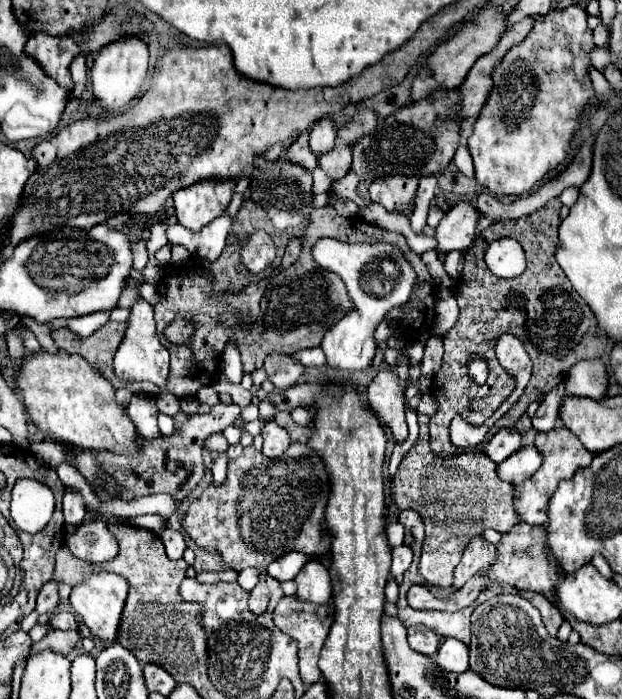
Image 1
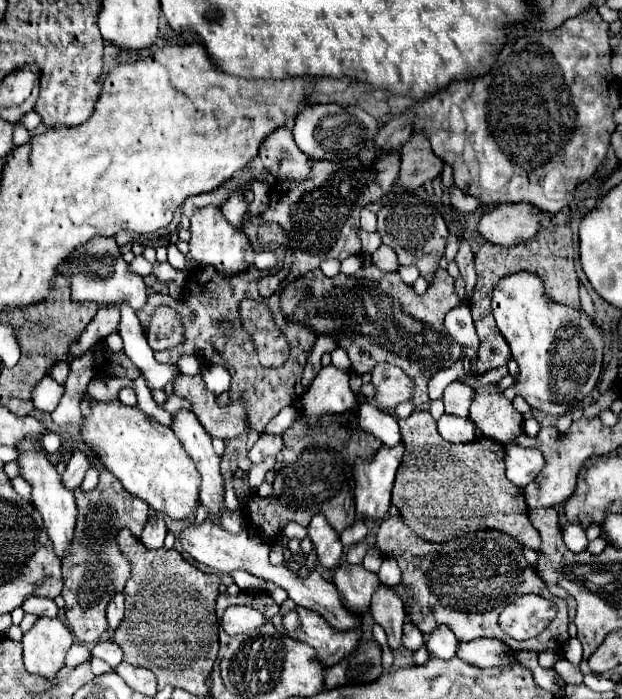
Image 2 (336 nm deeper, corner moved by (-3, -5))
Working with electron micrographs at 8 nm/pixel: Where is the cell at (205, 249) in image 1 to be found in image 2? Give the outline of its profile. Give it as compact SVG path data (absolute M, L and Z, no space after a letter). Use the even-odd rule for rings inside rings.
M360 229L358 235L362 243L362 253L365 255L372 255L382 243L381 236L378 232L371 232L370 234Z

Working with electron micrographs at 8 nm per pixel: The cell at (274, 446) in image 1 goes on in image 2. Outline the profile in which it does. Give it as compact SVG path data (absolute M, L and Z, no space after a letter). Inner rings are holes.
M262 433L260 439L254 443L248 452L248 457L252 463L258 464L267 456L277 456L283 449L282 435L272 435L272 433Z

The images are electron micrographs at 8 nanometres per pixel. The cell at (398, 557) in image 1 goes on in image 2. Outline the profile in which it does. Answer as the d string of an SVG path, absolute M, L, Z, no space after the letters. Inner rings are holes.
M384 559L382 561L382 567L380 567L380 571L378 571L378 579L384 583L384 585L388 585L388 587L394 587L394 585L398 585L400 583L400 567L398 567L398 563L394 561L394 559Z

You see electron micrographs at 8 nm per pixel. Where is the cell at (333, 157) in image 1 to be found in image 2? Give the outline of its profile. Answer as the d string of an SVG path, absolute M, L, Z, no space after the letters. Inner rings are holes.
M288 127L274 129L260 145L258 157L278 181L306 179L314 163L296 147L292 131Z

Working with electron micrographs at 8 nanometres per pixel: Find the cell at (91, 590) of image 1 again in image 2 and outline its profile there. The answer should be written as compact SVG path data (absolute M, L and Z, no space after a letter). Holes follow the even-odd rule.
M40 435L24 437L20 443L16 443L16 451L18 451L16 463L20 467L20 475L32 487L32 503L42 513L44 525L48 529L48 537L52 539L52 545L54 545L58 557L62 557L68 551L68 547L70 547L70 541L72 541L72 535L74 535L74 525L76 525L74 495L72 495L72 491L68 491L62 485L62 475L58 473L56 465L46 457L46 451L42 447Z

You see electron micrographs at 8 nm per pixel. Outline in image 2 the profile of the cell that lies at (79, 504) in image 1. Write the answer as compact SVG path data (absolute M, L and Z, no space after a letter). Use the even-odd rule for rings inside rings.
M76 449L76 451L72 453L72 457L70 457L70 461L66 463L66 471L64 471L64 475L62 475L64 485L66 485L70 491L74 491L76 487L82 485L84 475L86 475L88 469L90 469L90 459L88 459L88 455L86 455L84 451Z

